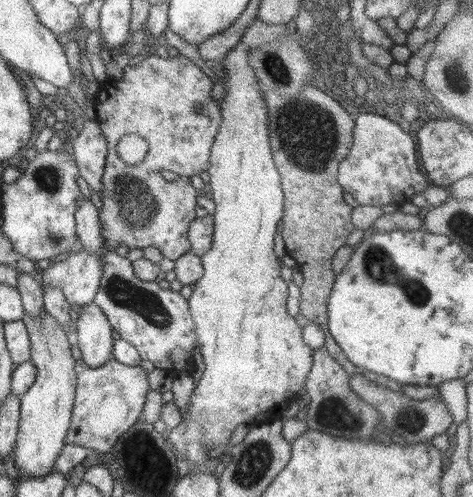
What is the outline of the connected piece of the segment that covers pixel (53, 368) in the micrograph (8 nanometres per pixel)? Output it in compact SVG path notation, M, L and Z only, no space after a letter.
M48 312L38 318L22 316L31 342L30 362L36 367L34 384L21 396L20 419L11 469L19 469L32 478L43 478L55 471L56 460L65 447L71 426L76 392L76 364L66 332Z

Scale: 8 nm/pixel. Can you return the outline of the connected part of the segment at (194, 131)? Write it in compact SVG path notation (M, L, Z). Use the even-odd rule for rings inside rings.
M154 51L144 53L140 63L126 65L123 71L122 79L110 77L102 82L94 100L96 120L100 123L100 130L108 144L103 174L104 190L100 196L102 207L98 211L102 237L108 243L106 249L112 251L116 251L121 243L130 249L156 246L163 256L175 261L191 252L188 229L197 218L195 208L200 193L190 183L190 178L199 176L200 172L210 168L210 150L222 124L221 100L212 97L212 80L202 72L202 68L183 55L161 58ZM128 133L138 134L148 141L148 154L136 166L124 164L116 152L118 141ZM163 170L178 174L178 180L166 180L162 176Z

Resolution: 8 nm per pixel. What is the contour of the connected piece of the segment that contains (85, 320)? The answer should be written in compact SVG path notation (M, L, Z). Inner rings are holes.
M86 304L77 308L78 348L82 360L90 368L98 368L112 358L113 342L112 327L106 314L94 304Z

